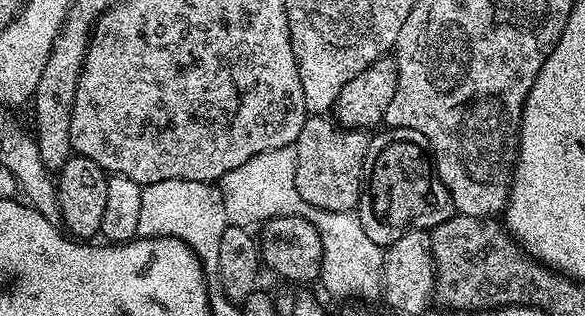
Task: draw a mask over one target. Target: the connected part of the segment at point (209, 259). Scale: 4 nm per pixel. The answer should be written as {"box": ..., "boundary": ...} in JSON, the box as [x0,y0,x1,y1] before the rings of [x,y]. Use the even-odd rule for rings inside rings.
{"box":[138,179,226,270],"boundary":[[[164,179],[160,183],[142,186],[140,199],[140,227],[138,237],[175,237],[180,239],[202,261],[207,270],[217,270],[220,259],[220,235],[226,230],[224,199],[221,188],[208,181],[189,181],[188,179]]]}

